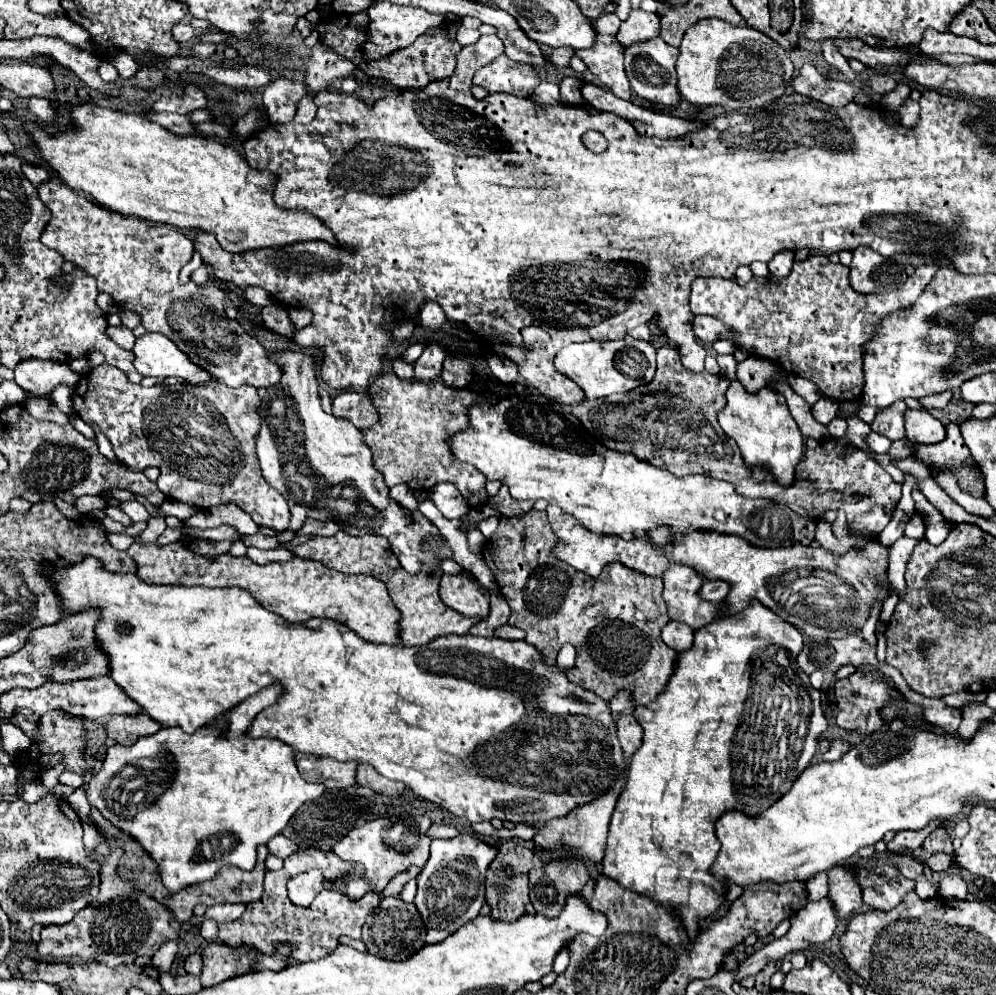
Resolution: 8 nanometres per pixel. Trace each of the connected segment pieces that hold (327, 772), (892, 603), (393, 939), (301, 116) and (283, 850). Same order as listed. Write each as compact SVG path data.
M297 754L297 766L305 780L323 782L327 788L351 788L355 786L357 762L339 762L327 756Z
M891 587L889 597L882 605L881 613L879 616L879 620L881 620L881 622L887 622L887 620L890 620L890 617L892 616L897 603L899 602L898 597L898 591Z
M383 896L381 904L363 924L363 942L367 952L385 960L405 960L409 954L415 954L421 946L425 946L425 928L415 904L405 904L395 896Z
M307 92L299 102L297 102L297 112L295 112L295 120L297 122L311 122L315 118L315 102L313 102L313 94Z
M277 834L273 836L269 842L267 842L267 848L273 856L279 856L279 858L287 858L289 854L293 854L297 850L297 844L289 838L285 838L283 834Z

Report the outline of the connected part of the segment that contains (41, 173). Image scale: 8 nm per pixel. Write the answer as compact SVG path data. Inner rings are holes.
M23 162L23 172L25 172L25 176L33 182L33 184L41 184L43 180L47 180L49 178L49 172L45 170L45 168L41 168L41 166L33 166L33 164L27 164L27 162Z

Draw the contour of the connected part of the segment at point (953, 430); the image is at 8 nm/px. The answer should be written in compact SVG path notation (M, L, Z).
M949 422L945 428L947 436L941 442L930 445L918 444L915 447L915 456L927 466L937 466L947 470L957 470L961 466L977 468L977 464L971 458L971 452L965 448L959 426L955 422Z

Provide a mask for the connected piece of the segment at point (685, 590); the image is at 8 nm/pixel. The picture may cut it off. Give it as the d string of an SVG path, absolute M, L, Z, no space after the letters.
M669 564L663 572L663 600L667 604L667 612L671 620L679 620L689 624L693 630L709 624L719 608L701 600L699 590L705 578L699 572L685 564Z

